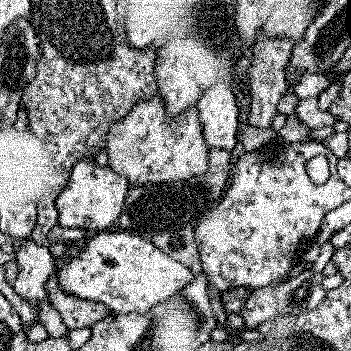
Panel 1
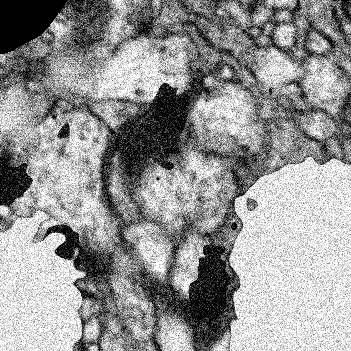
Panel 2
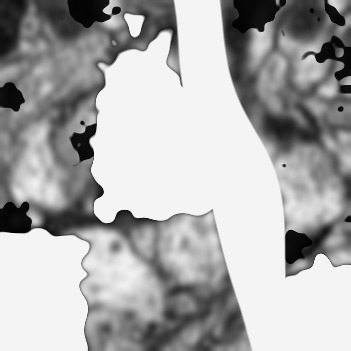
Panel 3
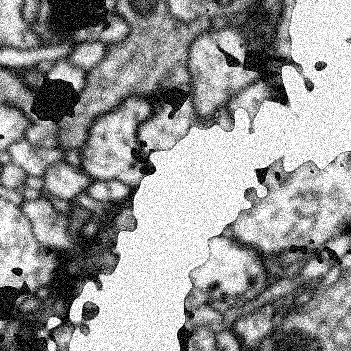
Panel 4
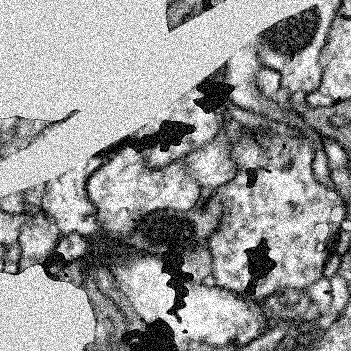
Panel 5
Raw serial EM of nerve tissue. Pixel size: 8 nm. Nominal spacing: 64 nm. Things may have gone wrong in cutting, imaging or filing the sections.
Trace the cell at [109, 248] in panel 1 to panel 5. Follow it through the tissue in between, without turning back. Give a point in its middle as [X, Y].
[217, 322]

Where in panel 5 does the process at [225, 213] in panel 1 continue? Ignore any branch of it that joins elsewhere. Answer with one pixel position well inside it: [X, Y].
[279, 224]

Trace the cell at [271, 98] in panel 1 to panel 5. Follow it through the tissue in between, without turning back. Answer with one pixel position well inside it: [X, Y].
[268, 80]

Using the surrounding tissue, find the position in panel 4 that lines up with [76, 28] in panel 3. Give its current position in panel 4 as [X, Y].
[152, 12]

